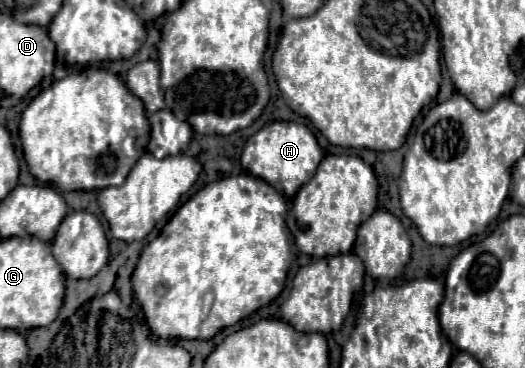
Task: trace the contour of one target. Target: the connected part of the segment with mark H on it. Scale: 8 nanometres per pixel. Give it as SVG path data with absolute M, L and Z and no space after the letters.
M274 121L248 137L240 161L250 175L264 179L286 197L294 197L296 191L314 175L322 157L324 151L320 149L314 133L306 125L294 121Z

